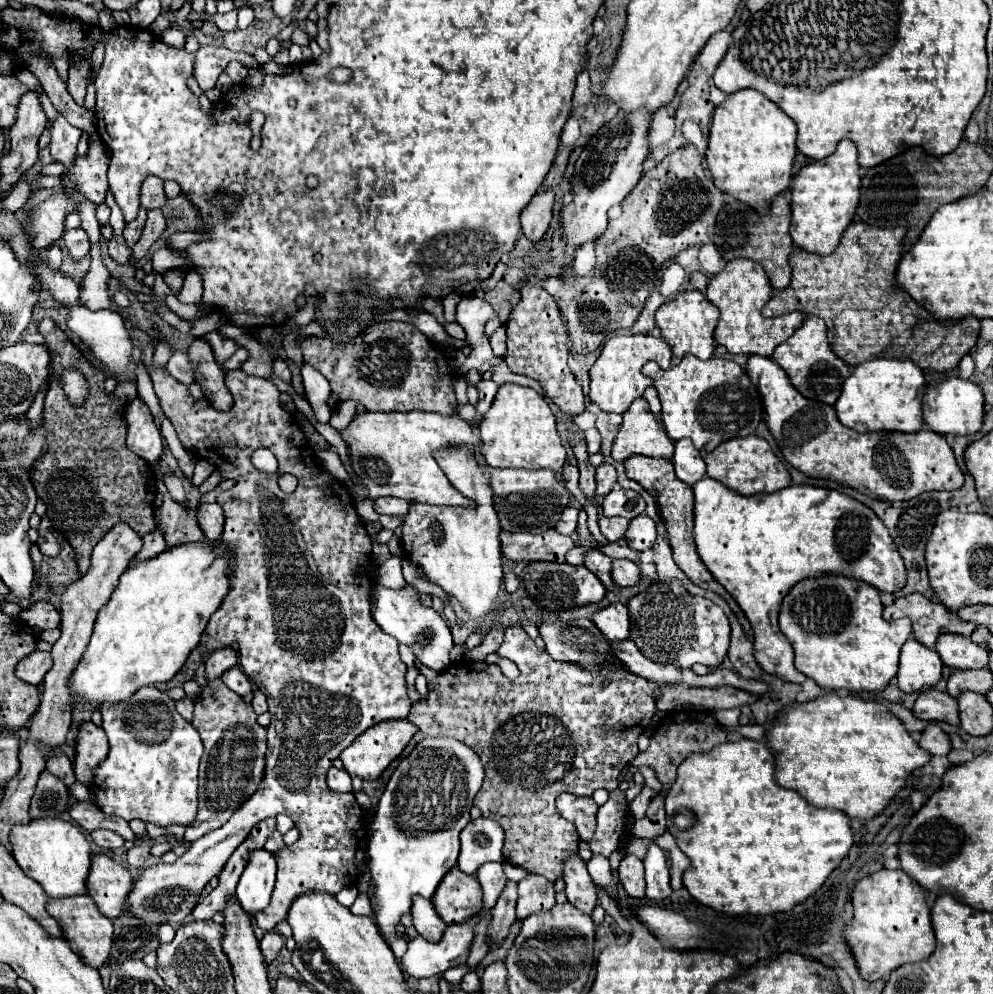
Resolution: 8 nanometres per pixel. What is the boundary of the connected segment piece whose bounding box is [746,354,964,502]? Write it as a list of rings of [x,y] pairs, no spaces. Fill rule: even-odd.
[[[750,356],[746,364],[746,372],[752,378],[752,382],[758,386],[762,398],[764,398],[764,420],[776,438],[776,444],[784,458],[798,468],[800,472],[812,476],[812,478],[828,478],[834,482],[840,482],[844,486],[856,488],[866,496],[882,498],[882,500],[910,500],[922,492],[930,490],[956,490],[964,484],[964,474],[960,466],[956,464],[954,452],[944,436],[932,430],[920,430],[920,432],[854,432],[852,428],[846,428],[840,424],[836,412],[828,404],[820,404],[818,400],[808,400],[792,388],[792,382],[788,380],[788,374],[770,358],[766,356]]]

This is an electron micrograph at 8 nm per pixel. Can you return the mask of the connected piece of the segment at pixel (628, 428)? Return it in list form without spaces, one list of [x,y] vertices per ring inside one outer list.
[[[636,398],[624,412],[624,422],[612,446],[612,458],[624,462],[630,454],[672,458],[674,442],[668,438],[664,424],[650,412],[646,398]]]

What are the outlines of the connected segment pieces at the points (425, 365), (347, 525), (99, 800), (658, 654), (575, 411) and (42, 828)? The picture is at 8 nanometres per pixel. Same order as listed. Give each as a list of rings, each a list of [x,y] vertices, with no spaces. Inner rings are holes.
[[[376,320],[348,344],[336,344],[330,338],[312,336],[300,344],[300,350],[304,364],[322,372],[340,404],[354,400],[366,410],[426,410],[444,416],[458,414],[458,402],[454,396],[456,374],[450,374],[450,366],[444,356],[440,356],[438,362],[436,350],[428,344],[428,338],[410,322]]]
[[[152,368],[150,378],[160,406],[174,424],[184,448],[192,450],[196,458],[204,458],[214,464],[216,470],[226,472],[226,478],[236,480],[234,488],[218,496],[226,514],[226,526],[220,542],[234,552],[232,572],[228,574],[230,588],[220,608],[210,616],[206,634],[224,646],[232,644],[238,648],[242,670],[260,690],[264,690],[268,698],[272,722],[268,726],[266,774],[254,796],[236,810],[222,828],[192,842],[174,864],[158,862],[146,868],[134,882],[128,896],[128,910],[142,920],[154,924],[168,922],[178,928],[198,904],[202,888],[212,876],[220,874],[250,830],[268,816],[288,814],[296,822],[300,838],[276,856],[276,886],[270,906],[256,914],[256,924],[260,928],[274,928],[286,918],[292,900],[302,892],[322,890],[338,894],[342,888],[356,884],[356,866],[360,860],[366,860],[368,822],[364,810],[360,820],[360,808],[356,806],[352,792],[340,794],[326,786],[326,756],[338,756],[340,748],[350,746],[370,726],[384,720],[406,718],[410,714],[410,700],[404,682],[406,664],[400,660],[396,638],[384,634],[370,616],[370,588],[374,582],[372,542],[362,520],[356,516],[352,506],[354,500],[348,488],[316,462],[300,426],[280,406],[280,390],[264,378],[246,376],[242,370],[230,370],[226,372],[226,386],[234,396],[234,406],[230,412],[218,412],[206,400],[194,402],[188,394],[188,386],[174,380],[164,368]],[[256,448],[272,450],[278,458],[276,474],[262,474],[252,466],[250,454]],[[282,474],[296,476],[298,488],[292,494],[284,494],[280,490],[278,478]]]
[[[154,686],[140,688],[130,700],[124,700],[116,706],[104,704],[100,710],[102,728],[110,742],[110,752],[108,758],[96,768],[96,778],[90,786],[90,792],[96,796],[96,806],[106,814],[122,816],[124,820],[140,818],[158,826],[188,826],[196,818],[198,806],[198,762],[202,756],[202,740],[196,728],[176,712],[170,696]]]
[[[656,582],[630,600],[630,638],[640,646],[644,656],[660,664],[718,666],[728,650],[730,622],[720,606],[708,598],[688,594],[680,582]]]
[[[526,282],[520,288],[520,302],[512,310],[510,320],[506,324],[508,332],[508,350],[504,356],[504,362],[514,374],[524,374],[534,380],[538,380],[546,392],[546,396],[570,418],[574,420],[578,414],[584,412],[584,394],[578,386],[570,366],[570,336],[564,328],[564,320],[560,314],[560,308],[556,300],[536,284]]]
[[[40,818],[26,826],[16,826],[10,832],[14,846],[14,860],[26,876],[36,880],[50,898],[66,898],[76,894],[88,894],[86,878],[90,872],[90,842],[78,826],[64,822],[62,818]]]

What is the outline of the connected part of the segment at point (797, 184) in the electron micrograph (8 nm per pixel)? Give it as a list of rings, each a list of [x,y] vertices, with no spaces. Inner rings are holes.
[[[844,138],[836,152],[824,160],[806,164],[792,180],[792,224],[790,236],[796,246],[816,252],[816,254],[830,254],[836,250],[842,232],[854,220],[856,204],[860,202],[860,164],[858,164],[858,148],[852,140]]]

